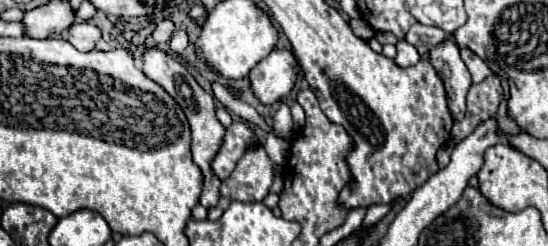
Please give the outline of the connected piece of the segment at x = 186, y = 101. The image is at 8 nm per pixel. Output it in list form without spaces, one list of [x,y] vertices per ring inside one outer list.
[[[150,49],[144,53],[144,63],[142,63],[142,71],[146,77],[150,77],[152,81],[156,81],[162,89],[166,89],[166,93],[182,107],[182,111],[186,113],[186,119],[190,123],[190,129],[192,129],[192,159],[194,163],[202,169],[204,173],[204,189],[202,189],[202,197],[200,197],[200,203],[206,207],[206,209],[212,209],[218,205],[218,199],[220,199],[220,193],[218,193],[218,187],[220,187],[220,181],[218,177],[214,177],[212,169],[210,169],[210,161],[216,157],[218,149],[222,147],[222,137],[226,133],[224,125],[216,119],[216,107],[214,107],[214,99],[212,95],[208,95],[198,83],[196,79],[186,71],[186,67],[178,61],[174,61],[168,53],[160,51],[160,49]]]

